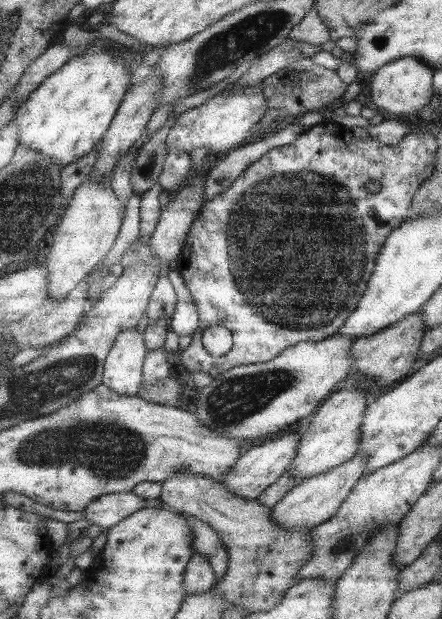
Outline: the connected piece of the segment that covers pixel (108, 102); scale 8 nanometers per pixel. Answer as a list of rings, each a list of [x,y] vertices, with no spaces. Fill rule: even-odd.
[[[101,49],[79,51],[64,67],[46,77],[17,112],[22,144],[36,149],[56,166],[75,163],[89,155],[109,131],[110,121],[126,93],[130,79],[129,66]]]

